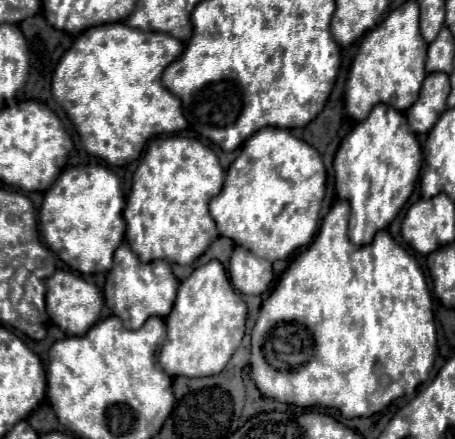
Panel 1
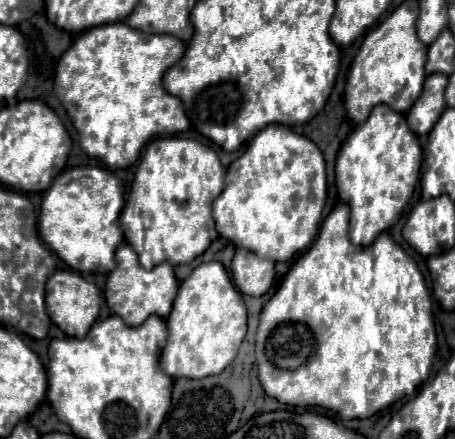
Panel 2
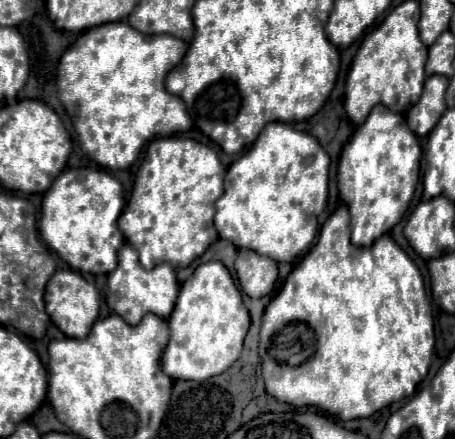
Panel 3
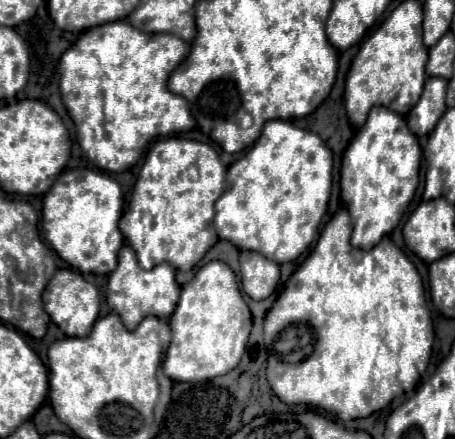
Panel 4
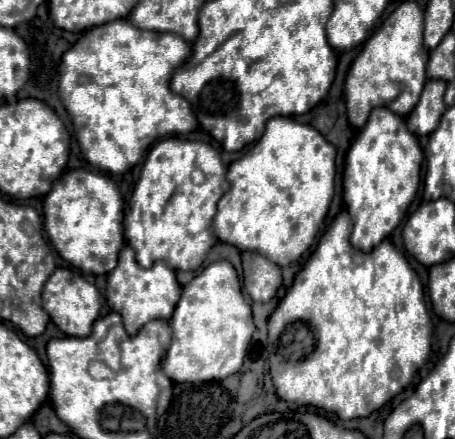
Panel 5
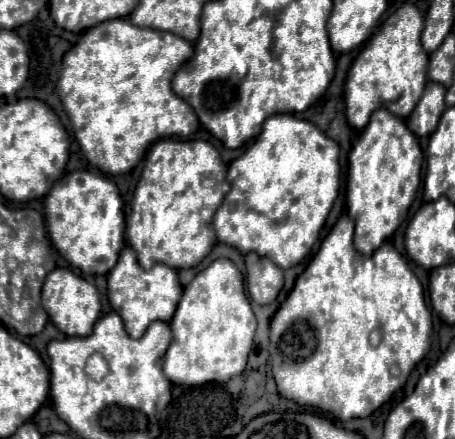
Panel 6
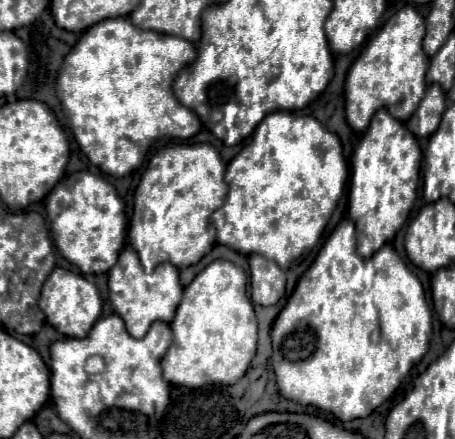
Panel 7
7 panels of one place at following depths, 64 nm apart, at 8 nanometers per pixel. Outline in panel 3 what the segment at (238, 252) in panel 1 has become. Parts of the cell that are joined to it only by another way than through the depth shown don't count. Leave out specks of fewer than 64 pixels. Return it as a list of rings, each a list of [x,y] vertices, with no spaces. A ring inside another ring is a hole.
[[[238,250],[236,274],[242,290],[250,298],[262,298],[272,292],[278,278],[278,264],[268,256],[260,256],[252,250]]]

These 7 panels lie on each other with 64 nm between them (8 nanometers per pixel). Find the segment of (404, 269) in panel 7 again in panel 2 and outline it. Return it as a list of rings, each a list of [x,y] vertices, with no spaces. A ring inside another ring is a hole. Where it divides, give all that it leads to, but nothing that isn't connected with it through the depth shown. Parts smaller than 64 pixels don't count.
[[[338,204],[326,216],[320,228],[318,240],[294,262],[290,272],[284,276],[280,288],[276,290],[276,294],[266,302],[262,316],[260,316],[260,326],[256,332],[256,364],[258,364],[258,378],[264,386],[264,392],[282,404],[328,408],[342,420],[370,418],[372,414],[388,408],[396,400],[413,396],[420,384],[423,384],[424,380],[429,377],[432,356],[435,356],[435,353],[436,332],[434,320],[432,320],[432,297],[416,262],[388,236],[388,232],[382,232],[368,248],[356,248],[348,236],[348,206],[346,204]]]

